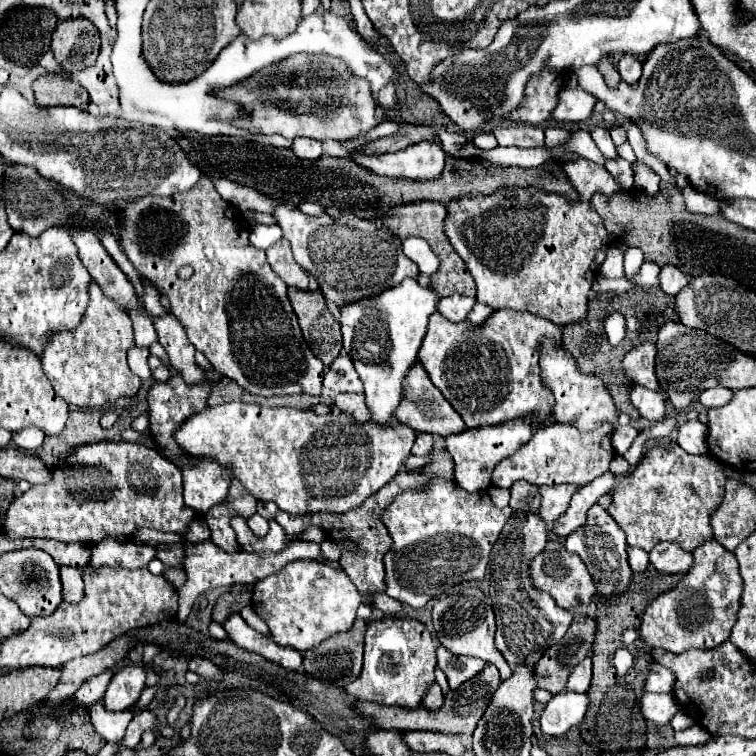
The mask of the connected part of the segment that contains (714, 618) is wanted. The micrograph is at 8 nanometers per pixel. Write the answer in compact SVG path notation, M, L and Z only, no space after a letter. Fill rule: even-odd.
M709 540L693 550L693 570L677 584L677 588L663 592L653 604L649 604L641 634L645 642L653 648L663 648L669 652L685 652L689 648L715 648L729 640L731 628L735 624L735 616L739 612L739 600L743 590L743 580L739 576L739 562L733 552L725 550L719 542ZM689 608L705 608L689 610Z

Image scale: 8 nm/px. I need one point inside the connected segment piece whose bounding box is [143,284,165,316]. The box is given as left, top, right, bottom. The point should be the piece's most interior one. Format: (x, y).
(151, 297)

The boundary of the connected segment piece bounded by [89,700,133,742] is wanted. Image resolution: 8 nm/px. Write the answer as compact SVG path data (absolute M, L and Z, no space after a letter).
M97 700L89 706L93 728L107 740L107 742L119 742L123 738L127 724L131 722L133 714L129 712L109 712L103 706L103 700Z

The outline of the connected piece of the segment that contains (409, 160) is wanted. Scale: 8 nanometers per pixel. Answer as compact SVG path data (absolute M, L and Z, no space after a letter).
M419 142L393 154L353 154L355 164L387 178L433 180L443 170L443 150L435 142Z

